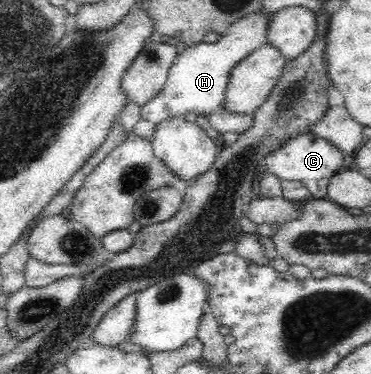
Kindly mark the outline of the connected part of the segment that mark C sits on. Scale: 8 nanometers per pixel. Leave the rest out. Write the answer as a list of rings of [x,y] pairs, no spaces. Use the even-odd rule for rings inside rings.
[[[314,134],[299,135],[286,141],[284,145],[279,145],[273,149],[272,153],[265,156],[265,168],[274,174],[281,181],[297,181],[305,185],[310,193],[310,199],[325,199],[328,192],[328,183],[331,176],[342,169],[352,165],[351,156],[346,152],[341,152],[335,145],[332,145],[324,137]]]

